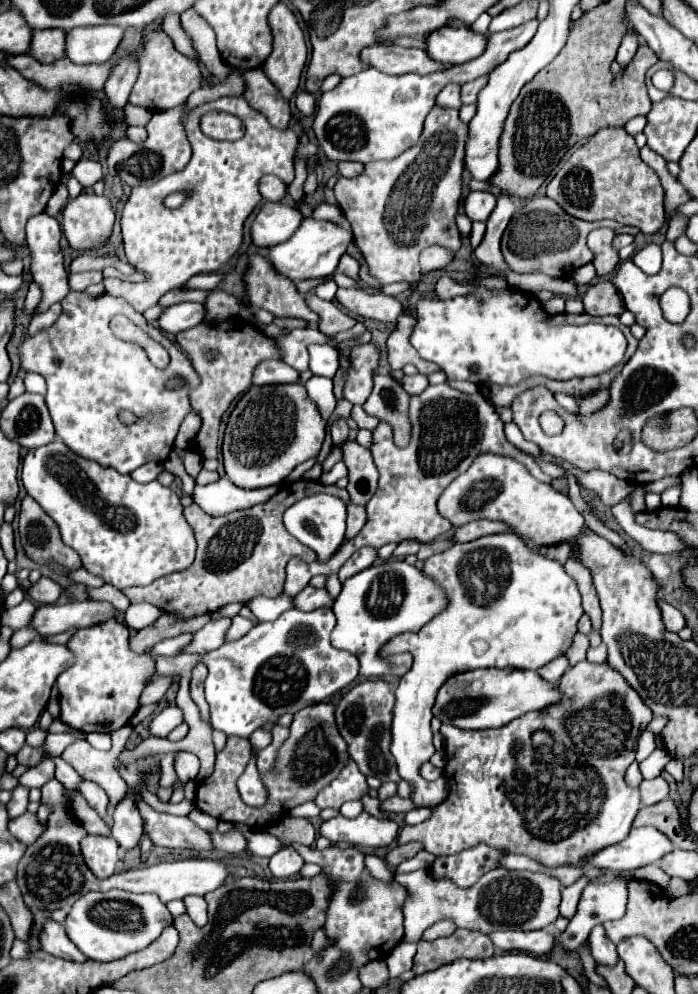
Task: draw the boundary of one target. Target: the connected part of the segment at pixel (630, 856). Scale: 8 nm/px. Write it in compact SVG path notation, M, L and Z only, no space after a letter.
M633 828L623 842L605 846L605 850L599 850L597 854L589 854L589 858L585 858L585 866L613 872L637 870L659 862L673 850L673 842L669 842L669 838L665 838L665 834L661 834L657 828Z

